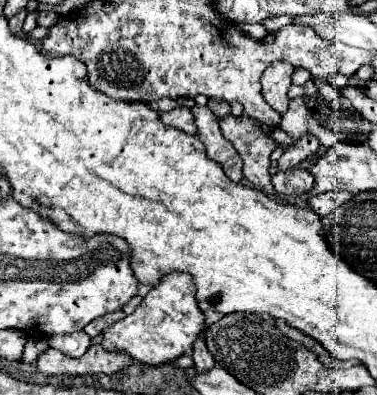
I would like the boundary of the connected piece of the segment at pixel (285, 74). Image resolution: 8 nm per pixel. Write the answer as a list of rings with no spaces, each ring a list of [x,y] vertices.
[[[276,61],[270,63],[268,69],[262,73],[262,97],[264,101],[274,107],[274,111],[278,111],[280,115],[288,109],[288,87],[292,85],[292,73],[294,67],[290,63],[284,61]]]

